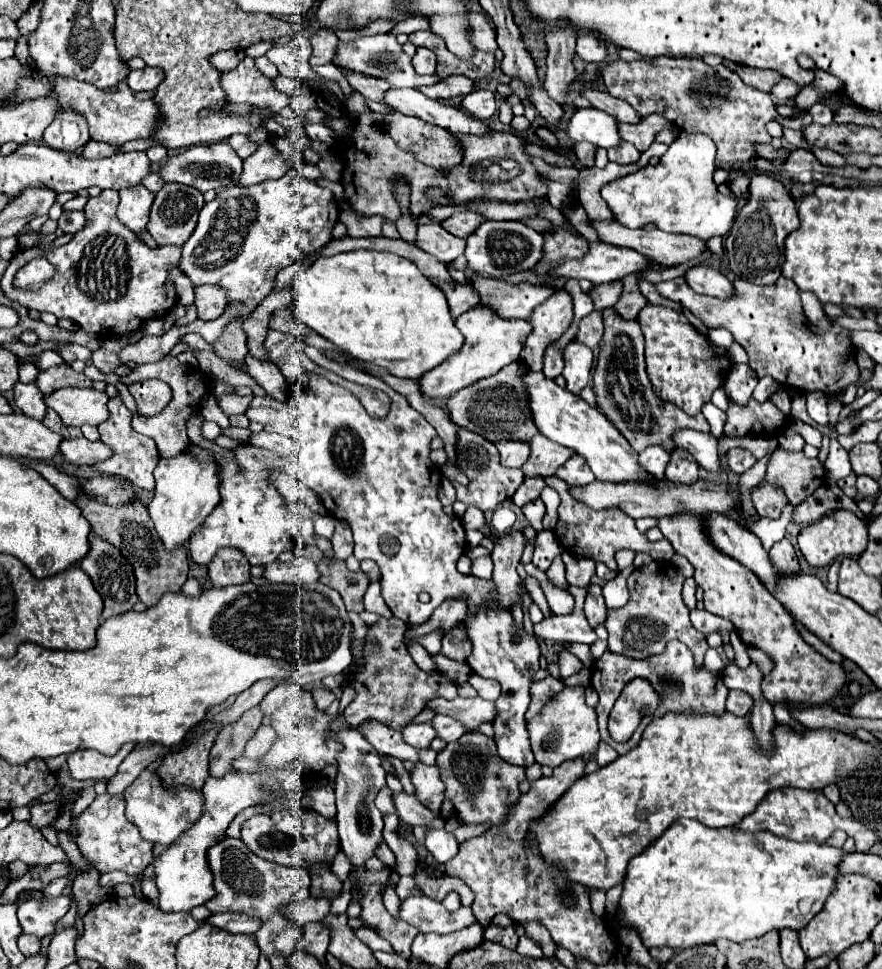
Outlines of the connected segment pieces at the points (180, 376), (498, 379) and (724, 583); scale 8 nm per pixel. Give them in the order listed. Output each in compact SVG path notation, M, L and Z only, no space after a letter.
M167 355L161 361L157 361L157 363L137 365L135 369L131 369L127 375L121 377L121 383L127 385L127 383L143 381L143 379L161 379L161 381L165 381L171 387L173 397L171 397L169 405L165 407L165 411L161 411L159 415L151 415L151 417L135 415L133 421L131 421L131 427L141 435L151 437L157 443L157 449L159 449L161 457L173 457L173 455L177 455L177 451L187 449L189 443L191 443L187 433L185 433L185 421L189 419L191 413L199 411L199 403L203 399L203 393L207 391L207 381L201 381L201 375L197 375L195 369L187 369L176 357L170 355Z
M515 361L507 367L503 367L497 375L479 379L475 383L459 389L447 401L451 419L455 423L459 423L459 427L479 433L485 439L489 439L491 443L497 443L501 439L531 441L533 435L539 431L535 431L535 425L531 423L531 413L527 411L527 395L523 393L523 375L525 375L525 365L521 361Z
M685 511L685 513L677 513L671 517L657 517L657 527L661 529L661 533L665 535L665 539L671 543L671 547L675 549L675 553L683 555L695 569L695 581L697 585L701 585L703 589L703 603L705 609L717 617L729 619L739 637L743 639L745 645L749 647L757 647L763 649L769 657L773 657L775 661L775 669L771 675L765 675L761 687L763 687L763 695L765 699L773 705L779 703L783 699L789 701L789 705L799 705L799 703L827 703L833 697L837 697L845 685L845 673L841 669L839 663L831 663L827 659L823 659L823 655L819 655L817 651L811 651L807 647L807 643L803 643L803 637L799 635L799 631L795 629L795 623L791 619L791 615L785 611L785 607L767 591L767 587L757 579L757 575L753 571L749 571L745 565L741 565L739 561L735 561L733 557L725 555L723 551L719 551L713 541L709 539L707 531L705 531L705 515L703 513L695 513L695 511Z

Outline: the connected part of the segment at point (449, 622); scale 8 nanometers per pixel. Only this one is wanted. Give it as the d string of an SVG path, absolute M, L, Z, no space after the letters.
M457 597L457 599L447 599L443 601L443 605L439 605L435 609L435 613L431 615L431 619L423 625L409 625L407 627L407 633L405 637L407 639L415 639L415 637L421 637L425 633L431 633L433 629L443 629L443 631L449 631L451 627L455 627L467 613L467 603L465 599Z

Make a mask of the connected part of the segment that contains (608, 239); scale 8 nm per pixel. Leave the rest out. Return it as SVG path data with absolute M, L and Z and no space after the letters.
M589 219L589 223L597 231L601 243L611 243L611 245L617 245L617 247L633 249L633 251L641 253L643 257L647 257L649 261L659 263L663 267L673 267L673 265L685 263L685 261L697 257L699 253L703 253L703 249L707 247L707 243L703 239L691 239L691 235L689 237L687 235L671 235L671 233L665 233L665 231L659 231L659 229L653 229L653 231L647 231L647 229L629 229L629 227L623 227L615 219L611 219L611 221Z

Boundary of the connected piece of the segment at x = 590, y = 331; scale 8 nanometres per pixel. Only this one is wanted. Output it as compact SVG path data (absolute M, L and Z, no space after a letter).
M593 311L587 317L581 319L579 325L579 333L577 333L577 341L585 343L587 347L595 349L599 345L599 339L603 335L603 319L601 319L601 311Z

